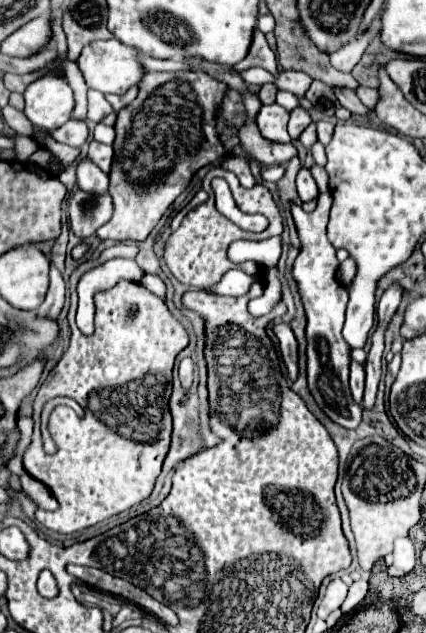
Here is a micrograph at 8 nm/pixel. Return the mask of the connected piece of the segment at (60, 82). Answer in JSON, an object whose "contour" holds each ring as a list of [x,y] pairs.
{"contour":[[[40,77],[24,91],[24,115],[42,129],[54,131],[62,127],[74,109],[72,89],[66,79]]]}

